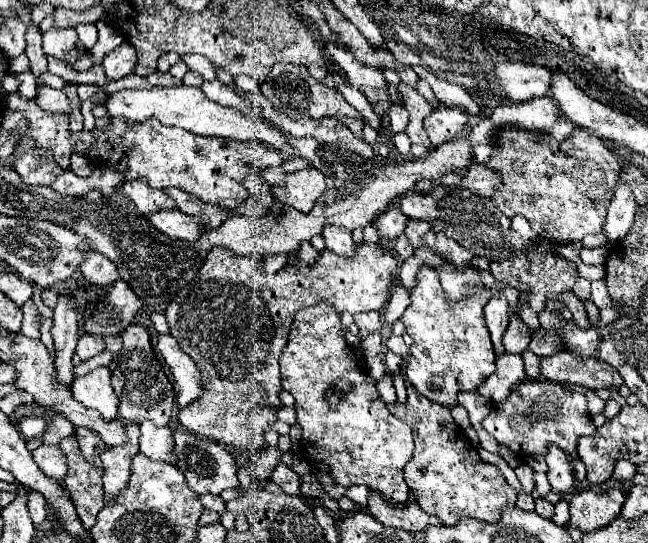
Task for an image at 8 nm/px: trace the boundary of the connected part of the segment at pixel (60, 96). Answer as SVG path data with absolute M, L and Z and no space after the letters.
M44 87L44 89L40 89L40 93L36 93L36 99L34 101L44 111L50 111L50 113L64 113L64 115L70 115L72 113L70 97L62 89Z

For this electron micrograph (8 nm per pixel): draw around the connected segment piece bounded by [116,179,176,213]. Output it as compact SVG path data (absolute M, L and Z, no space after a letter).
M144 179L122 181L116 187L118 193L128 197L140 213L156 213L162 209L174 209L174 201L160 189L152 189Z

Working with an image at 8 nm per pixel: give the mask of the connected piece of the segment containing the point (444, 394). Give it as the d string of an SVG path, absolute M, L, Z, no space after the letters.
M422 267L416 279L416 287L410 293L412 303L402 315L406 333L414 339L408 355L406 377L424 397L454 409L460 393L478 391L478 387L494 373L496 355L488 329L484 327L482 311L492 293L490 289L482 289L480 293L460 301L460 305L448 305L432 267Z

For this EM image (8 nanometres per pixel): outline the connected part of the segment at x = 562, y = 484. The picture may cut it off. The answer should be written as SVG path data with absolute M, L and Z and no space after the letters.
M548 445L546 451L546 463L548 463L548 481L552 485L554 491L568 495L570 491L574 491L574 471L572 471L572 461L568 461L566 453L556 447L556 445Z

